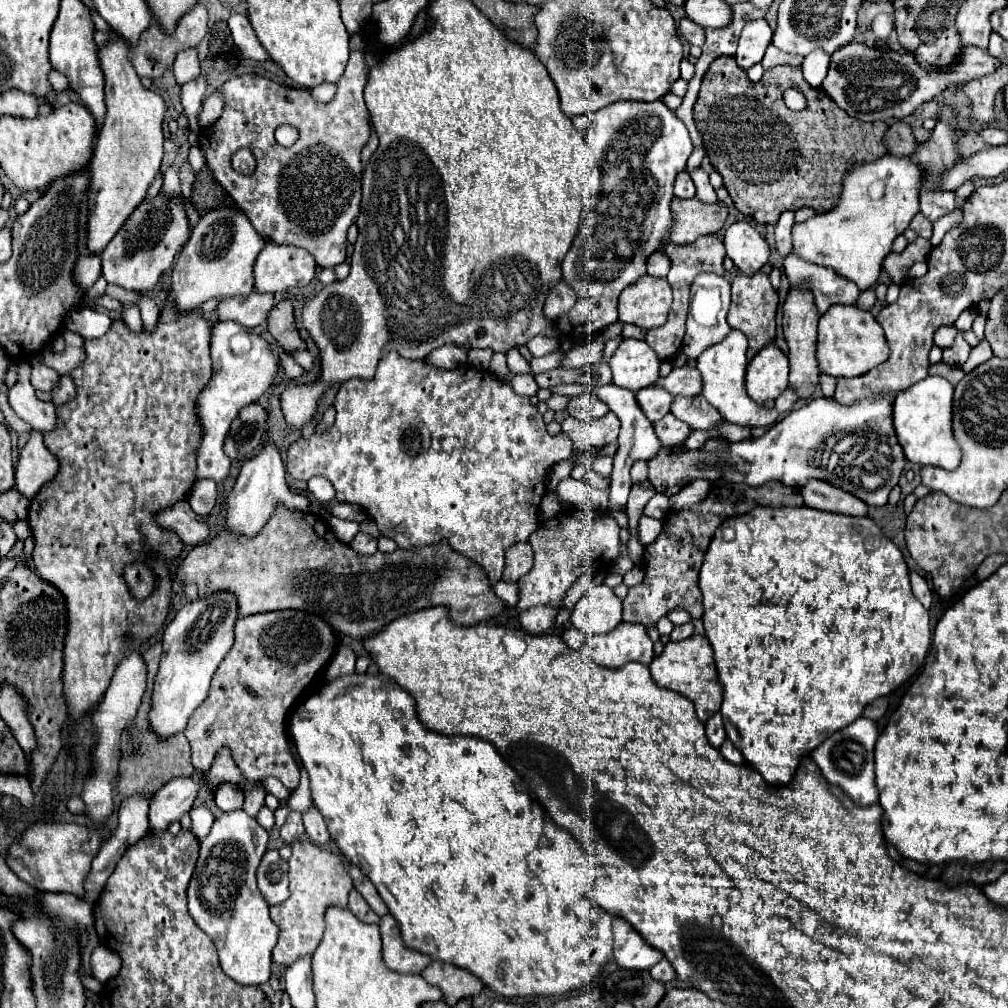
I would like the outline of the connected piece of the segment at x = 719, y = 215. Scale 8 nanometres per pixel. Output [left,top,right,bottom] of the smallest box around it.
[666,197,728,245]

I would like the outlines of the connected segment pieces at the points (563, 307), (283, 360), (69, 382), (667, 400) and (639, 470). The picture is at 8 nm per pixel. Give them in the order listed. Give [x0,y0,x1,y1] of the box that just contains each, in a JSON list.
[[544,281,576,321],[280,349,304,379],[52,375,76,401],[636,387,672,423],[630,461,648,483]]

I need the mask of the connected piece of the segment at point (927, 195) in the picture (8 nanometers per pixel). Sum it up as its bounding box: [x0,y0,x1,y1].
[920,189,956,223]

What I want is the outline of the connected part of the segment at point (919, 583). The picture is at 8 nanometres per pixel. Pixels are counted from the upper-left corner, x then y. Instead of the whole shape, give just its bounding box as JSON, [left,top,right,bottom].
[910,573,932,609]

